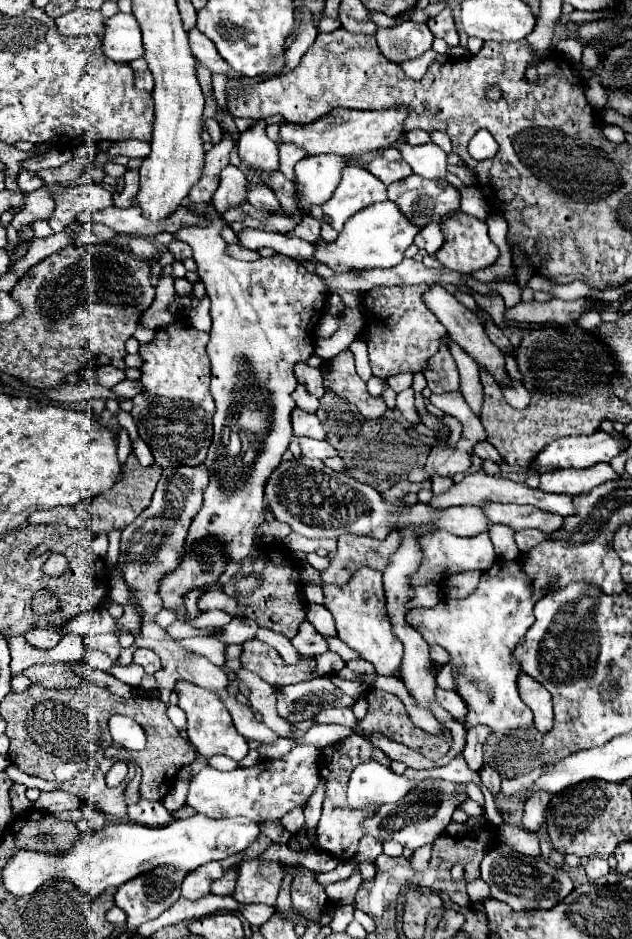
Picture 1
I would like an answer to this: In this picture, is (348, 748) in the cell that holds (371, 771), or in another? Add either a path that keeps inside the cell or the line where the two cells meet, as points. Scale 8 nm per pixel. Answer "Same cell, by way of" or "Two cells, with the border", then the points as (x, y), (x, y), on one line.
Two cells, with the border (350, 805), (347, 799), (347, 787), (352, 772), (356, 769), (357, 765), (363, 764), (364, 762), (376, 761), (382, 764), (382, 766), (390, 767)

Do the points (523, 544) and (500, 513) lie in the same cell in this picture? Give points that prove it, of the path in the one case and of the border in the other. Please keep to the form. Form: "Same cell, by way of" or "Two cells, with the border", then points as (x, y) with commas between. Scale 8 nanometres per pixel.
Two cells, with the border (515, 531), (525, 529), (536, 529), (540, 530), (540, 532), (546, 533), (548, 536)

